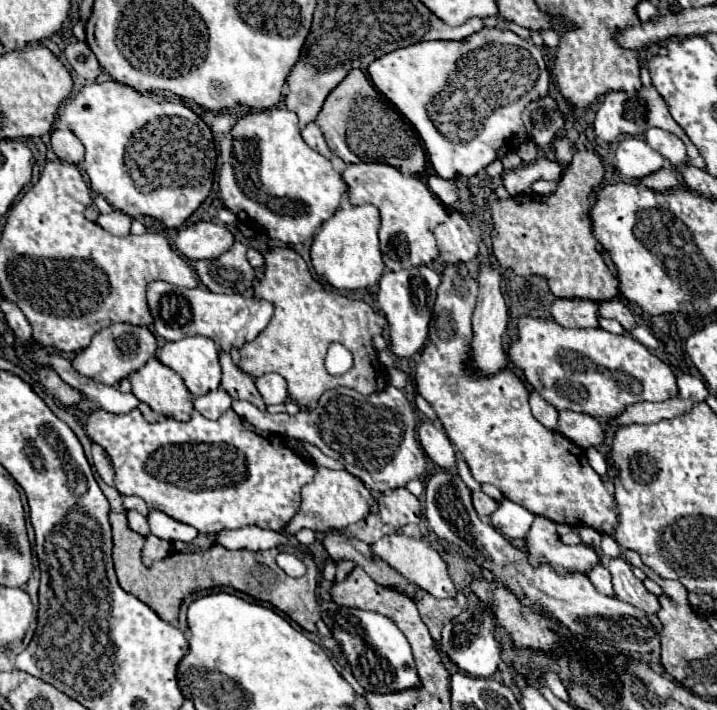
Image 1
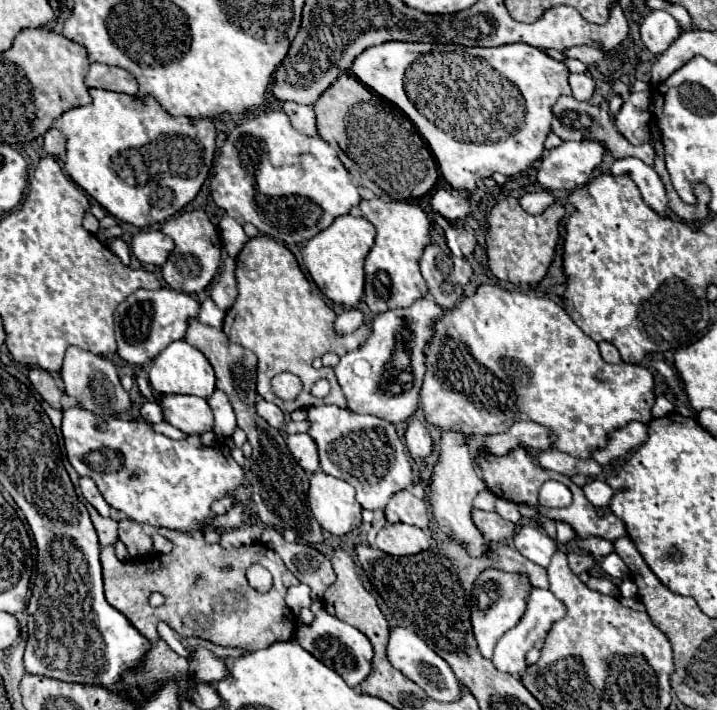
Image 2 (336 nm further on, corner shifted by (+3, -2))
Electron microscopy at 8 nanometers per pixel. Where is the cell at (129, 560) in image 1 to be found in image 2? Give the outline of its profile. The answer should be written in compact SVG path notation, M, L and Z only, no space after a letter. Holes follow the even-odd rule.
M163 529L163 537L167 537L173 543L173 551L165 553L165 555L155 555L153 559L147 561L137 561L137 559L129 559L129 561L119 561L115 555L115 545L105 545L101 549L101 565L103 565L103 583L105 583L105 597L107 601L119 609L123 615L127 615L127 609L137 615L139 613L139 599L149 599L151 593L161 593L165 597L165 603L161 607L149 607L145 605L143 609L149 611L149 619L155 621L155 625L159 621L165 621L171 629L175 629L181 637L201 637L207 639L215 645L223 645L223 647L241 647L241 649L263 649L269 647L275 641L289 641L293 639L293 631L295 631L295 615L291 613L291 609L285 603L285 595L287 589L291 585L297 585L299 579L295 579L295 575L291 575L291 571L287 571L283 559L279 559L279 555L275 555L275 551L271 551L269 547L263 547L263 543L251 543L251 545L243 545L239 549L223 549L221 545L207 545L203 541L203 533L181 533L181 531L171 531L171 529ZM229 565L229 571L223 571L223 567ZM251 565L263 565L269 569L269 573L273 575L273 587L267 593L255 591L245 577L245 571Z

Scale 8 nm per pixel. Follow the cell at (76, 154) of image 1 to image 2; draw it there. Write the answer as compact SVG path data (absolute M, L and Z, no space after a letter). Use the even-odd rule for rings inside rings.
M51 127L45 135L45 143L43 143L43 149L49 153L49 155L53 155L53 157L59 157L59 159L65 159L65 137L63 137L63 133L59 131L59 129L55 129L55 127Z

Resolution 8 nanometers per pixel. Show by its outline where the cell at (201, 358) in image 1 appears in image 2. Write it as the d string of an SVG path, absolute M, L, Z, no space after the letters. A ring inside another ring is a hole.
M173 341L169 343L155 359L149 371L149 381L157 393L169 395L169 393L185 393L185 395L197 395L203 399L209 399L215 391L215 373L209 361L201 351L191 347L187 341Z

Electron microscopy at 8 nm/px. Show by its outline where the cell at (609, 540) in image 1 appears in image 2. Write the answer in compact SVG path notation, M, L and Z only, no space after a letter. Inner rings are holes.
M611 553L611 555L603 557L601 567L603 567L603 571L605 571L609 577L613 577L613 579L627 579L627 577L629 577L627 565L623 563L623 559L621 559L617 553Z

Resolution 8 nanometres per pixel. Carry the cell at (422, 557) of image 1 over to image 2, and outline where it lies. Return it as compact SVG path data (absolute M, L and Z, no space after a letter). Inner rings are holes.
M395 523L385 525L377 533L377 547L395 557L417 555L419 551L427 551L427 547L431 547L431 537L419 527L407 523Z

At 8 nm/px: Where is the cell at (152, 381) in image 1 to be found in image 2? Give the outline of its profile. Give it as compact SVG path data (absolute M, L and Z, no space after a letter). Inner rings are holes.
M161 395L159 407L167 423L177 427L179 431L205 433L213 425L213 413L205 399L193 395Z

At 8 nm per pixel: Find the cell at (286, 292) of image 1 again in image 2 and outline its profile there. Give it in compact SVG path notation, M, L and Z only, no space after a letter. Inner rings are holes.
M257 235L253 239L249 239L243 247L243 251L237 255L237 285L239 285L239 295L235 305L227 311L225 321L223 321L223 331L227 333L227 337L233 343L243 345L245 349L253 351L257 355L259 361L259 373L257 373L257 391L263 399L269 399L273 403L277 403L287 415L293 413L295 409L309 409L309 407L317 407L317 405L339 405L345 407L347 399L343 399L343 391L335 379L335 373L332 368L323 366L320 369L311 367L311 352L342 352L348 353L363 345L371 334L371 329L367 325L362 325L353 333L339 336L335 331L335 311L321 299L321 295L317 293L315 287L311 287L311 283L307 281L307 277L303 275L303 271L297 265L297 259L293 257L293 253L277 243L275 239L267 237L267 235ZM281 373L293 373L301 379L303 389L297 395L297 399L293 401L281 401L273 391L271 391L271 379ZM325 377L331 383L331 393L325 399L315 399L311 395L311 385L319 379Z

